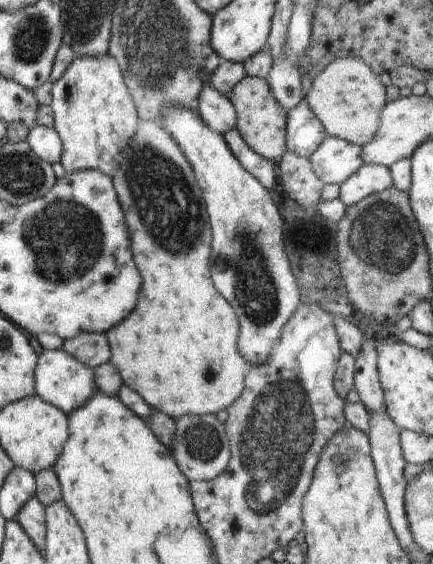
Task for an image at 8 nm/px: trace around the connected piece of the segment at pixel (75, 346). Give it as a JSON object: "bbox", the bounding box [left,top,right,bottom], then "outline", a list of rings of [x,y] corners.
{"bbox":[62,333,111,370],"outline":[[[105,333],[79,334],[74,338],[63,340],[62,349],[93,370],[101,364],[108,363],[111,357]]]}

